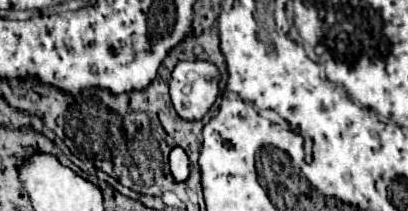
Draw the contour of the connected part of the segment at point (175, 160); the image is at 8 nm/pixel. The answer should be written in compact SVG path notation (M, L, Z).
M174 148L170 152L170 168L172 168L172 176L176 182L182 182L188 178L190 174L190 160L186 156L186 152L182 148Z

